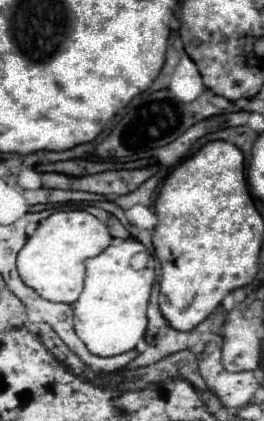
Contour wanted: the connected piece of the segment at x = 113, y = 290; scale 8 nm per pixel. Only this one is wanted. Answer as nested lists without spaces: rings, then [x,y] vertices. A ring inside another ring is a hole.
[[[134,238],[128,240],[112,240],[112,244],[98,256],[86,260],[86,280],[80,298],[74,302],[74,330],[78,338],[86,344],[86,348],[96,356],[118,356],[132,348],[136,348],[138,340],[146,334],[146,306],[150,300],[152,284],[154,284],[154,264],[148,262],[146,268],[136,270],[132,266],[132,258],[140,252],[146,252],[146,246]]]

